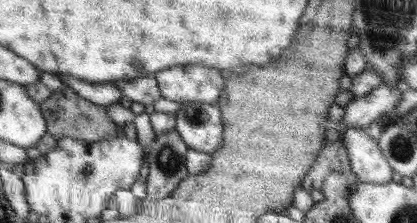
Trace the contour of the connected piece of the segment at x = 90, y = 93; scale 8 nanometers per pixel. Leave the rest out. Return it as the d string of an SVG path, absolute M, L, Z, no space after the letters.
M59 73L58 75L65 85L74 89L77 95L87 99L87 101L91 101L91 103L103 106L111 105L112 103L120 102L124 97L123 92L115 83L91 83L64 73Z

